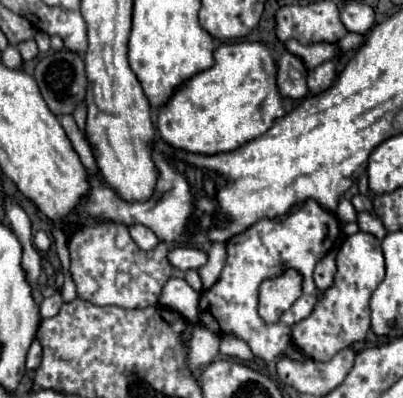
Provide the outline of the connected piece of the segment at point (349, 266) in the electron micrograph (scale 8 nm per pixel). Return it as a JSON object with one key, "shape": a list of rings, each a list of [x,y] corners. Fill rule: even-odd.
{"shape":[[[354,233],[346,237],[336,257],[336,277],[332,289],[322,293],[314,313],[292,329],[294,345],[314,361],[328,361],[338,351],[362,341],[370,329],[370,295],[384,277],[384,257],[380,241],[370,233]]]}

